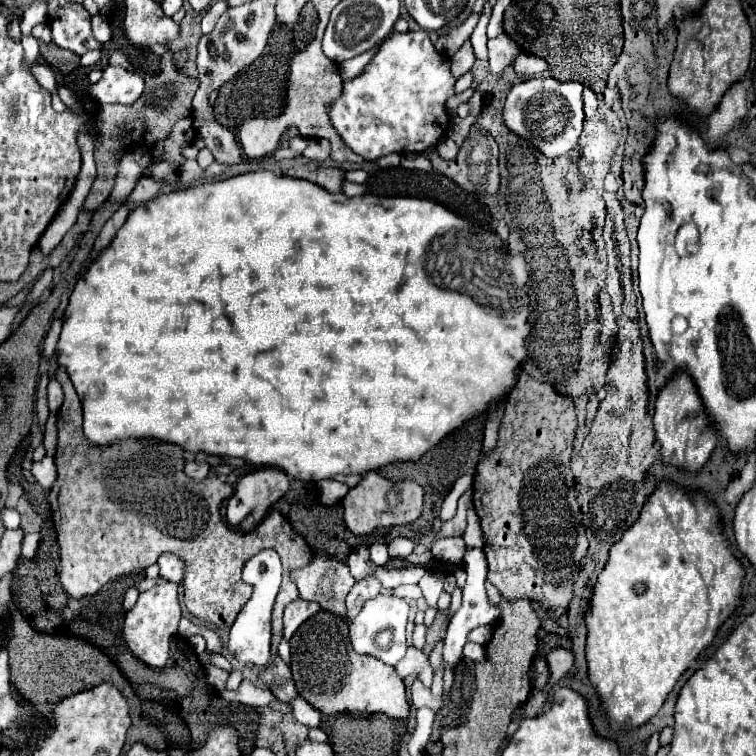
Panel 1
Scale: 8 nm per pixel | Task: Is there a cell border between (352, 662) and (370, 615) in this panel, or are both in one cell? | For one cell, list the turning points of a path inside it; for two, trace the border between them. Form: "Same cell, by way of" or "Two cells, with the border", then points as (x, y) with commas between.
Two cells, with the border (348, 621), (350, 641), (356, 653), (369, 655), (383, 661), (386, 665), (395, 666)

